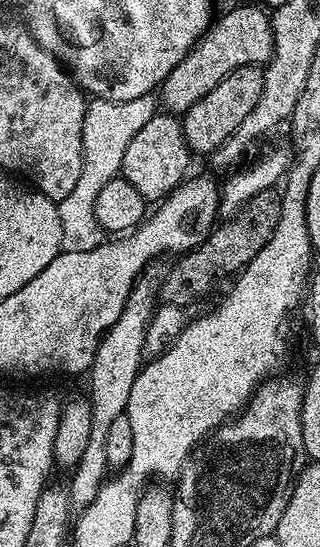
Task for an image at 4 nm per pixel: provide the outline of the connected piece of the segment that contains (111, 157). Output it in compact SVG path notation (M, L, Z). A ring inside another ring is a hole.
M155 94L134 97L134 101L110 101L93 98L88 103L88 116L84 119L82 135L82 173L78 185L70 192L70 197L59 200L58 217L62 221L62 248L70 253L86 253L86 249L98 249L106 242L106 232L96 220L98 193L110 185L110 181L121 174L122 159L130 141L158 114L158 99Z

